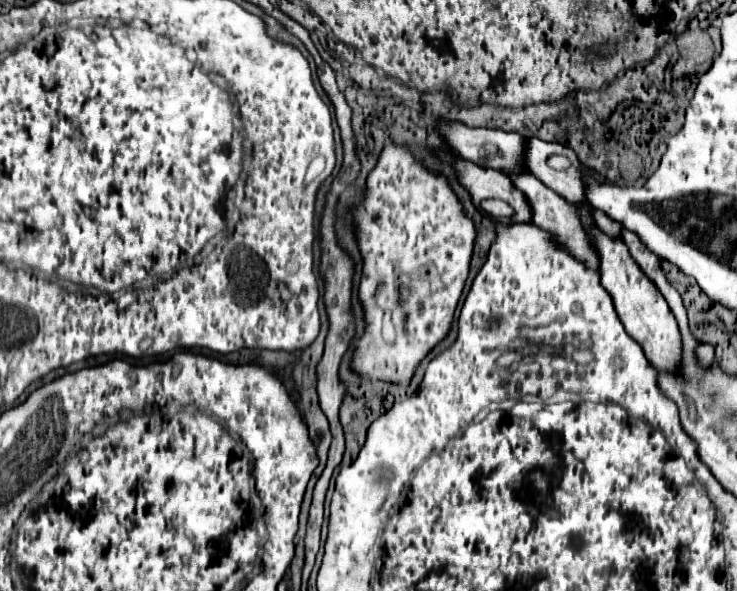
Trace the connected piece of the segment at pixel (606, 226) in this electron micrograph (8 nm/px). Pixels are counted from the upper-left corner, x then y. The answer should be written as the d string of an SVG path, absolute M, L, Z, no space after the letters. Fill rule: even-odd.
M595 210L593 216L597 226L604 233L608 234L610 238L620 238L620 232L622 232L620 222L608 218L608 216L606 216L606 214L601 210Z

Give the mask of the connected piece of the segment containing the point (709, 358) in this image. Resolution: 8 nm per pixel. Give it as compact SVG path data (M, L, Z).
M700 344L696 348L696 354L698 354L698 360L704 366L712 366L714 364L714 346L712 344Z

